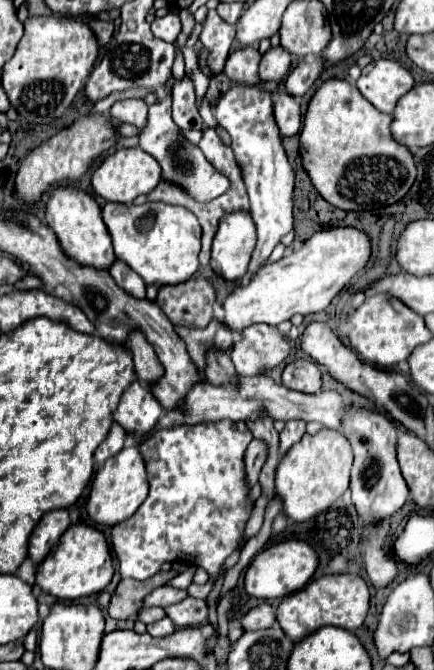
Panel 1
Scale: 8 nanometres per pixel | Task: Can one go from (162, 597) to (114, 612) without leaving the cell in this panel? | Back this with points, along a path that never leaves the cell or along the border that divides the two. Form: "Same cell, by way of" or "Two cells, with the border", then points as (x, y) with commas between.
Two cells, with the border (140, 611), (140, 607), (144, 602), (145, 596), (148, 596), (151, 592), (153, 592), (153, 590), (156, 590), (157, 588), (166, 585)

